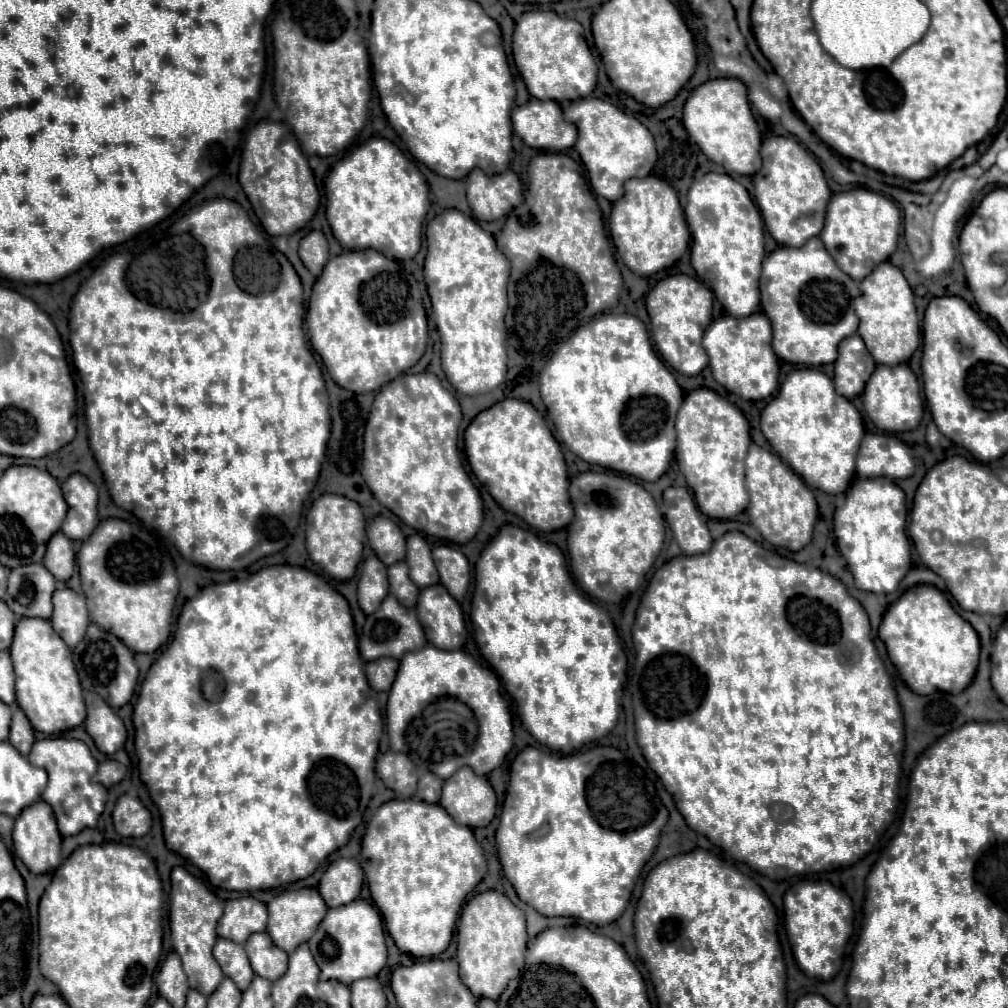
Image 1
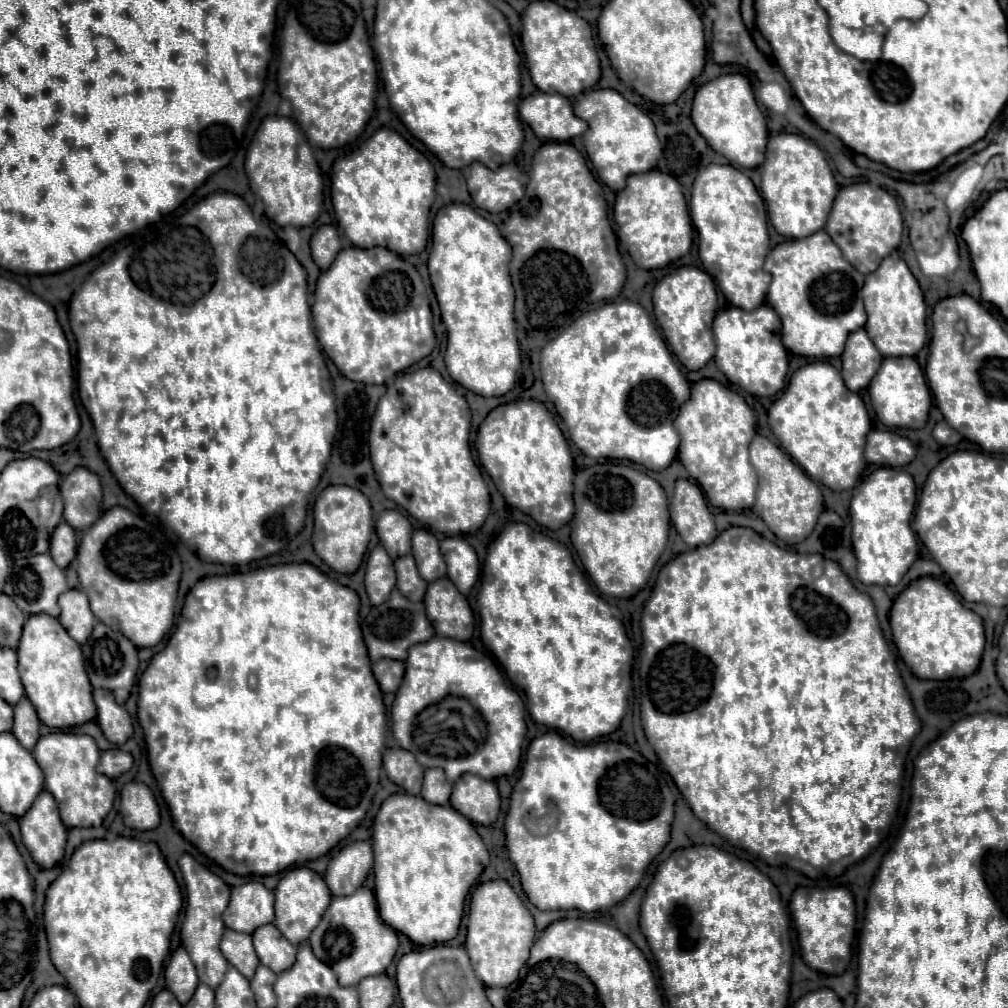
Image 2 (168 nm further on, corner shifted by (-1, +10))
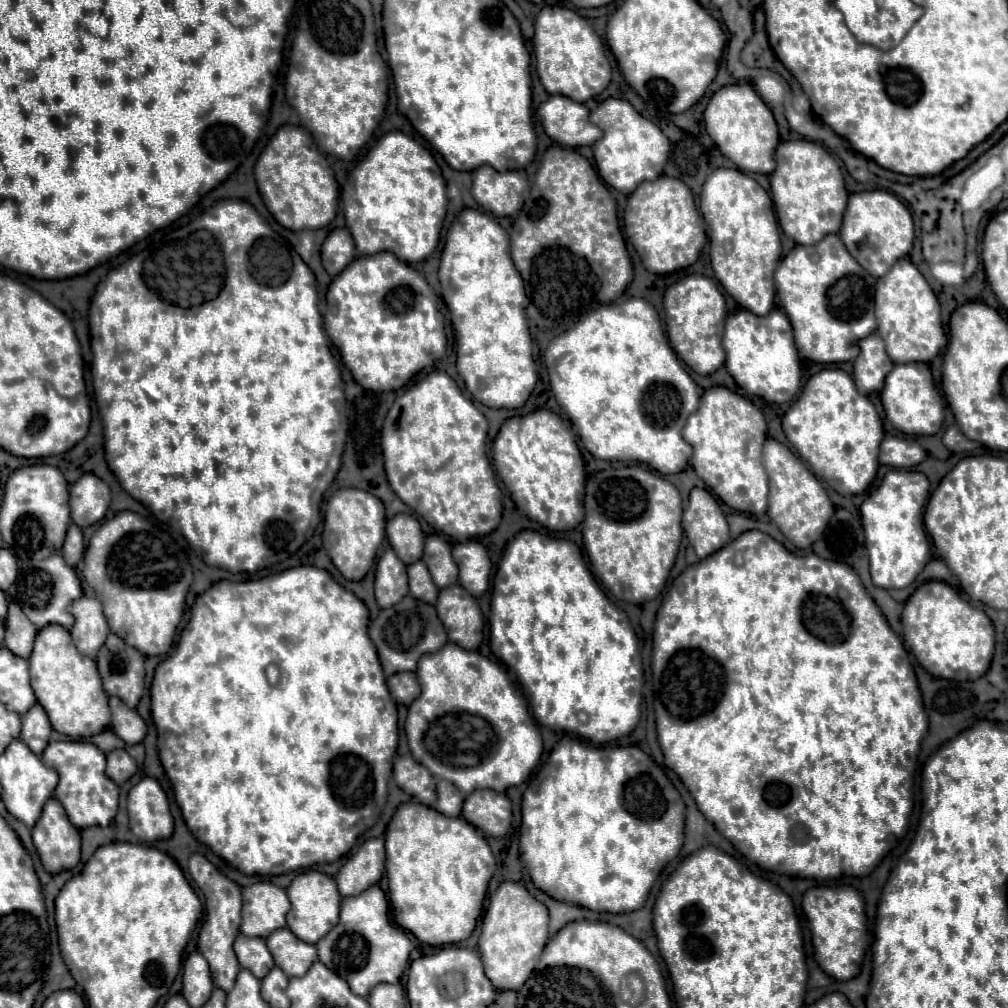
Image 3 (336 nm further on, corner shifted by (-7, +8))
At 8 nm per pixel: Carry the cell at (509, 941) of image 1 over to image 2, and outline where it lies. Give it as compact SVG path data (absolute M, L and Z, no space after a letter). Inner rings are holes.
M490 880L476 886L470 900L468 934L464 946L476 976L486 986L510 986L518 978L518 972L526 966L530 956L534 936L534 916L506 880Z

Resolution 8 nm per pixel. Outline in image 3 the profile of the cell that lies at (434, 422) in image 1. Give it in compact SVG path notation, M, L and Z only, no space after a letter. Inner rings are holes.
M438 370L426 374L406 388L402 396L394 400L384 418L380 446L388 484L406 506L416 510L432 528L454 538L456 542L466 542L470 538L490 534L502 518L500 488L486 458L486 434L488 422L484 414L470 398L462 394L458 384L446 372Z

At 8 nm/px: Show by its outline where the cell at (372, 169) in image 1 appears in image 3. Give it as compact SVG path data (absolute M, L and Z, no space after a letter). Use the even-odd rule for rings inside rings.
M388 132L382 136L368 156L348 174L348 184L342 186L342 202L346 226L354 238L356 250L360 254L376 254L382 250L394 252L402 262L414 264L428 258L440 240L442 220L446 216L446 182L440 174L440 168L434 156L420 146L414 138L402 132Z

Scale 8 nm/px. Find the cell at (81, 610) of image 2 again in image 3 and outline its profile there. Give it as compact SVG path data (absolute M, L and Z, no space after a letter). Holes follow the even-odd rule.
M82 596L70 604L70 614L76 620L70 628L76 648L80 654L94 658L96 650L100 650L104 638L110 634L110 628L102 614L102 602L98 598Z

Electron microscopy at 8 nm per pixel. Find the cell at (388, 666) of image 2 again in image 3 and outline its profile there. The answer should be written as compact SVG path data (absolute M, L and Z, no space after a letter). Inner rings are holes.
M398 672L392 674L388 680L388 690L392 694L392 698L404 706L408 706L412 702L412 698L416 698L420 694L420 686L416 680L414 672Z

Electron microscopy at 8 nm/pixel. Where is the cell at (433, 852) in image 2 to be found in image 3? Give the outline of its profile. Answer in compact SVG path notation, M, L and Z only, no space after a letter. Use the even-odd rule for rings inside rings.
M404 802L394 810L386 828L388 898L394 922L400 928L412 932L420 942L430 946L446 946L466 940L476 928L476 920L482 912L484 896L494 870L496 860L484 834L470 822L464 822L462 816L448 818L420 802Z

